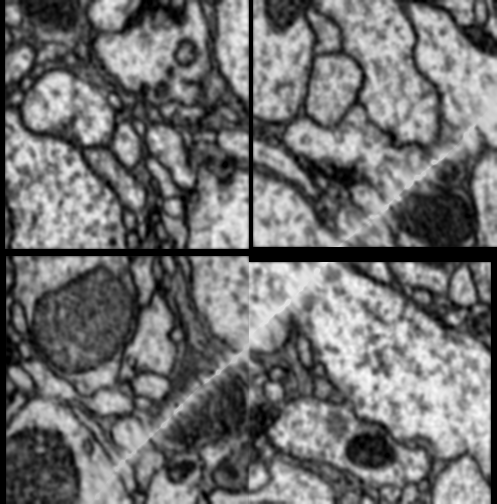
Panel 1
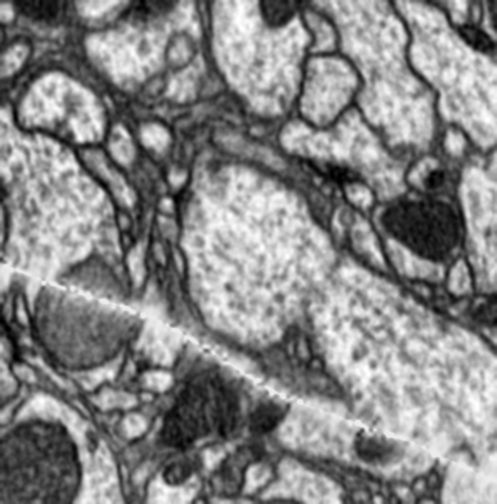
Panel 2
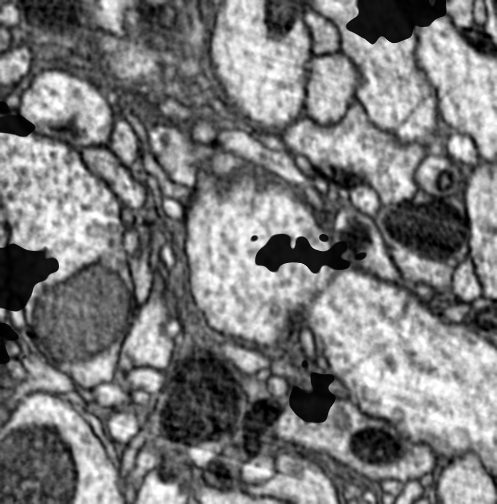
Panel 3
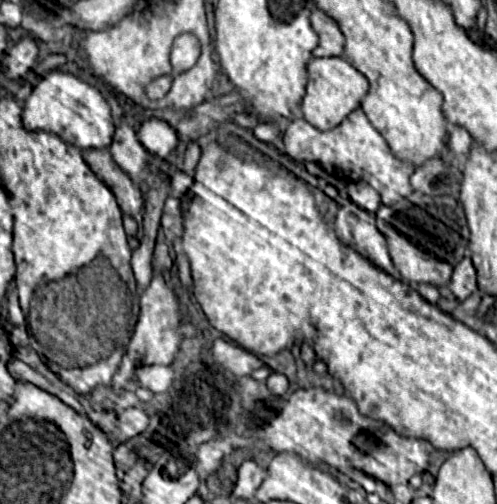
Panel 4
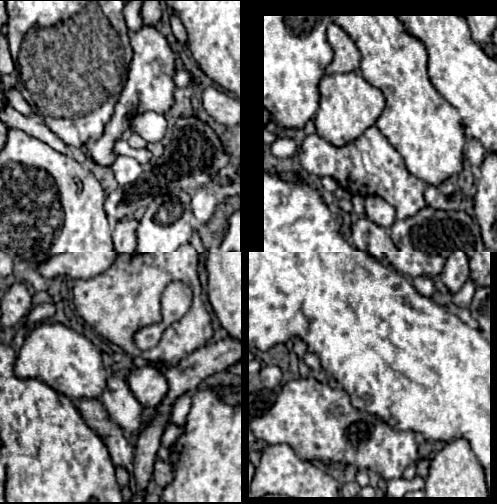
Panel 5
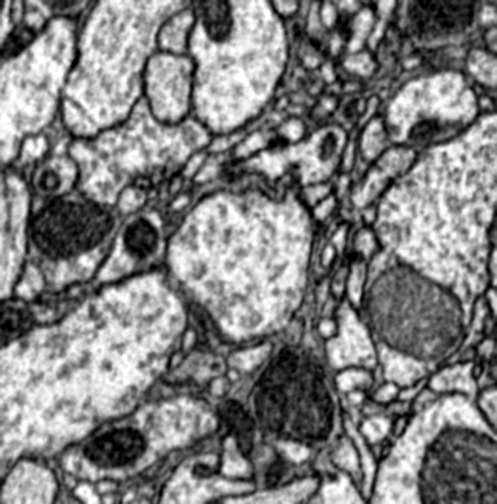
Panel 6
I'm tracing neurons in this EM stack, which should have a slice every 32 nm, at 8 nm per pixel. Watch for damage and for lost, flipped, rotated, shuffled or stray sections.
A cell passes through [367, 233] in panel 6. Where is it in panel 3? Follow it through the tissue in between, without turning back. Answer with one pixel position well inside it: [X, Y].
[132, 242]

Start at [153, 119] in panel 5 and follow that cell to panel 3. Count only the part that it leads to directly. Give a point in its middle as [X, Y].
[151, 380]

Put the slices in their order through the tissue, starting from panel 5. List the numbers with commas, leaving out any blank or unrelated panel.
5, 4, 2, 1, 3, 6

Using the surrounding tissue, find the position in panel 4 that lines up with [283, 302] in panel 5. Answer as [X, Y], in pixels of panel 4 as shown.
[290, 309]

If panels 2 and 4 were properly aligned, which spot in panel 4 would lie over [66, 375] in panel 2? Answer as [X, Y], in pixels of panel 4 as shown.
[61, 373]

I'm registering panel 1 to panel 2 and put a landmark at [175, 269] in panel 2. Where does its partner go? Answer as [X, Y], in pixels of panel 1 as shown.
[182, 278]

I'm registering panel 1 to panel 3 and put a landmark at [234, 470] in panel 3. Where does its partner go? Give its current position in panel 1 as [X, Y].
[243, 470]

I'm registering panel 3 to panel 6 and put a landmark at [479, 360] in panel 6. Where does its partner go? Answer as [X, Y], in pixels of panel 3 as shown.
[17, 360]

